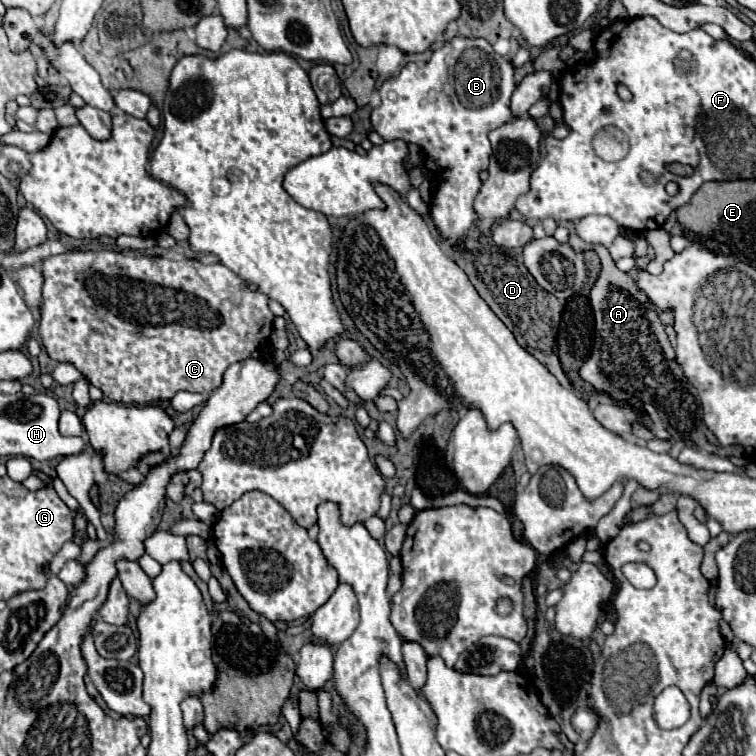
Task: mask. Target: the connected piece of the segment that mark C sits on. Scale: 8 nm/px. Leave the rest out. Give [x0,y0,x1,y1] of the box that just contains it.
[39,250,273,404]

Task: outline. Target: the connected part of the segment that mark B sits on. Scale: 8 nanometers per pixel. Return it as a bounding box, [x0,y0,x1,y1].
[371,36,515,248]

